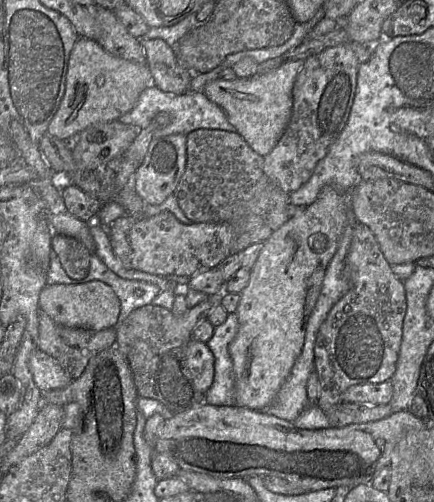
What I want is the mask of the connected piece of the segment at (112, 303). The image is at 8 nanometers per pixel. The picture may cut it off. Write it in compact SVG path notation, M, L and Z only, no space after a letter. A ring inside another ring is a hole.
M96 280L79 285L46 285L39 295L38 306L60 325L95 331L114 327L120 312L120 301L113 289Z

